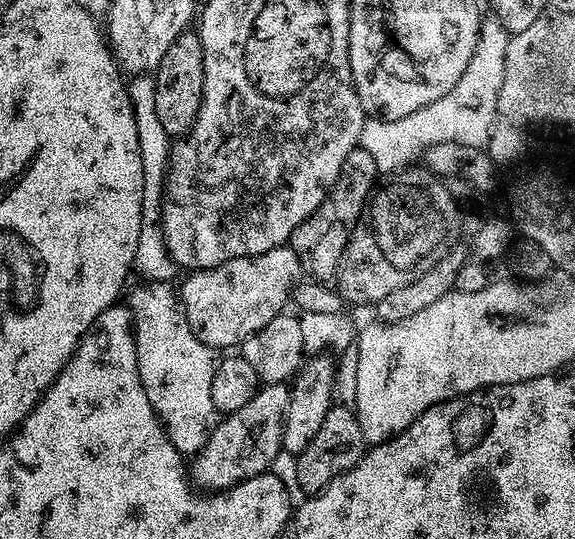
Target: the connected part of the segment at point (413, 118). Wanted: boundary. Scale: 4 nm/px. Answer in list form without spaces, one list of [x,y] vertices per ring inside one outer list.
[[[487,17],[479,24],[477,49],[473,49],[473,57],[469,57],[469,66],[457,85],[445,93],[445,97],[437,97],[437,101],[429,101],[417,113],[409,113],[409,117],[400,119],[368,118],[361,129],[359,146],[377,161],[377,169],[381,173],[401,171],[414,164],[423,152],[433,143],[441,141],[457,141],[461,145],[473,145],[486,148],[487,139],[491,136],[493,117],[497,113],[497,97],[501,93],[501,85],[505,81],[505,49],[509,33],[494,17]]]

